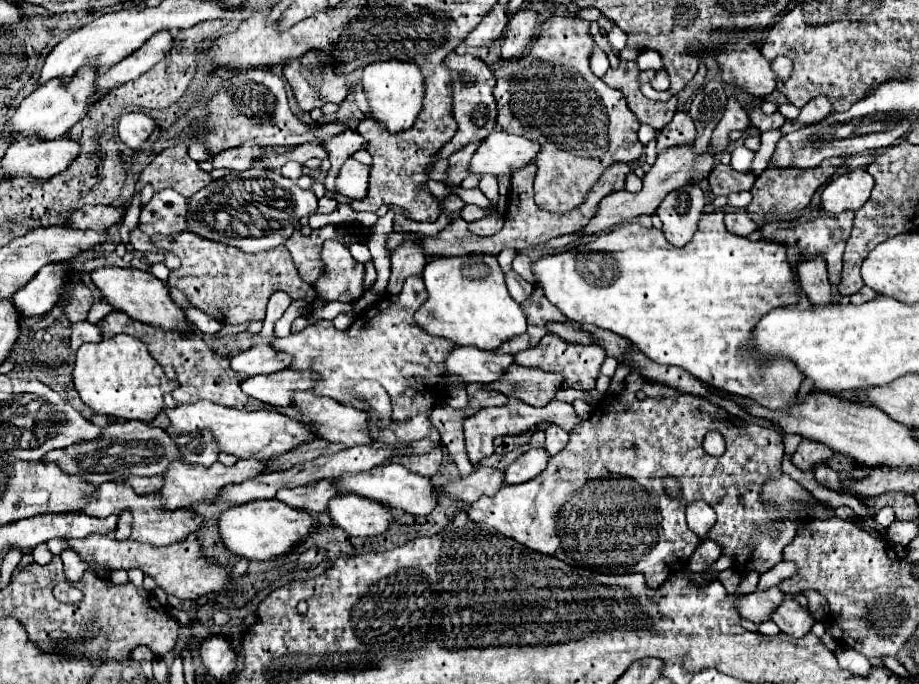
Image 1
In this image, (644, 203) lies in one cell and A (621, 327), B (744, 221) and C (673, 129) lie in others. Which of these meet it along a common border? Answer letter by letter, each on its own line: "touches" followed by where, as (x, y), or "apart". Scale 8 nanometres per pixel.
A: touches (614, 226)
B: apart
C: touches (676, 145)

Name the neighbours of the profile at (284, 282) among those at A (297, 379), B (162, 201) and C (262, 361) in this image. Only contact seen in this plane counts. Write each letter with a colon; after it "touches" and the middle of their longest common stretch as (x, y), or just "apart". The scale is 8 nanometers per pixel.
A: apart
B: touches (169, 234)
C: apart

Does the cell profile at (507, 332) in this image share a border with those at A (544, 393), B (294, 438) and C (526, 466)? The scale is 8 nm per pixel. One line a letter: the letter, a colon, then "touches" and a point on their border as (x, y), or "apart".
A: apart
B: apart
C: apart

